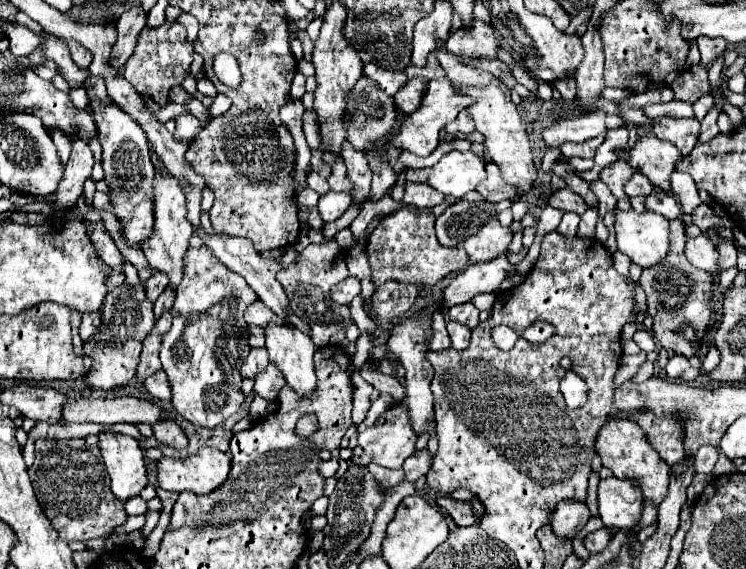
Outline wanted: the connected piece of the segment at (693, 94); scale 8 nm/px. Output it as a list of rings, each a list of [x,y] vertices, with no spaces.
[[[702,65],[688,67],[674,85],[670,85],[674,93],[674,101],[688,101],[696,103],[702,95],[712,95],[712,87],[708,83],[708,69]]]

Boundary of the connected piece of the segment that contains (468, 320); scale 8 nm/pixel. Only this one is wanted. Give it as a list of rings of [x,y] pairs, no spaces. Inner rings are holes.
[[[468,301],[468,303],[464,303],[464,305],[456,305],[456,307],[450,307],[448,309],[448,317],[452,319],[452,321],[460,321],[460,323],[464,323],[466,327],[470,327],[470,329],[474,329],[480,321],[478,321],[478,309]]]

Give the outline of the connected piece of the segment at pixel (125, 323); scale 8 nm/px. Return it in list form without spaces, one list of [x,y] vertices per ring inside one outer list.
[[[122,283],[118,289],[110,291],[104,299],[102,307],[102,325],[96,335],[86,341],[86,355],[92,357],[92,369],[86,373],[86,383],[94,389],[112,389],[120,385],[128,385],[136,373],[138,357],[142,351],[142,341],[154,327],[154,311],[152,301],[148,301],[144,293],[144,285],[128,285]]]

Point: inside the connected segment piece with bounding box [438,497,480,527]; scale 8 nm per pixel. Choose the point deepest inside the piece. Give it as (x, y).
(461, 511)

